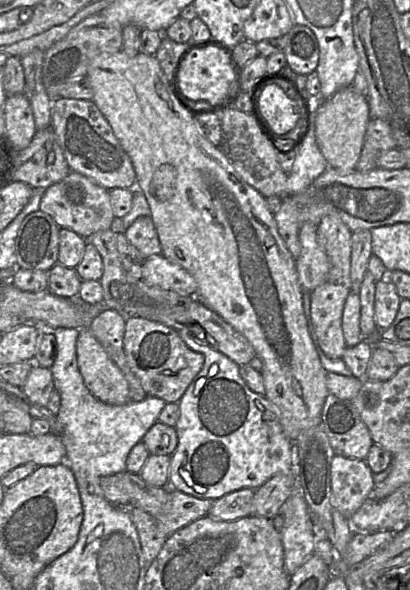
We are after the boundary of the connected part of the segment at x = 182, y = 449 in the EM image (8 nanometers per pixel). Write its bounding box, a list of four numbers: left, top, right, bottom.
[170,331,295,501]

